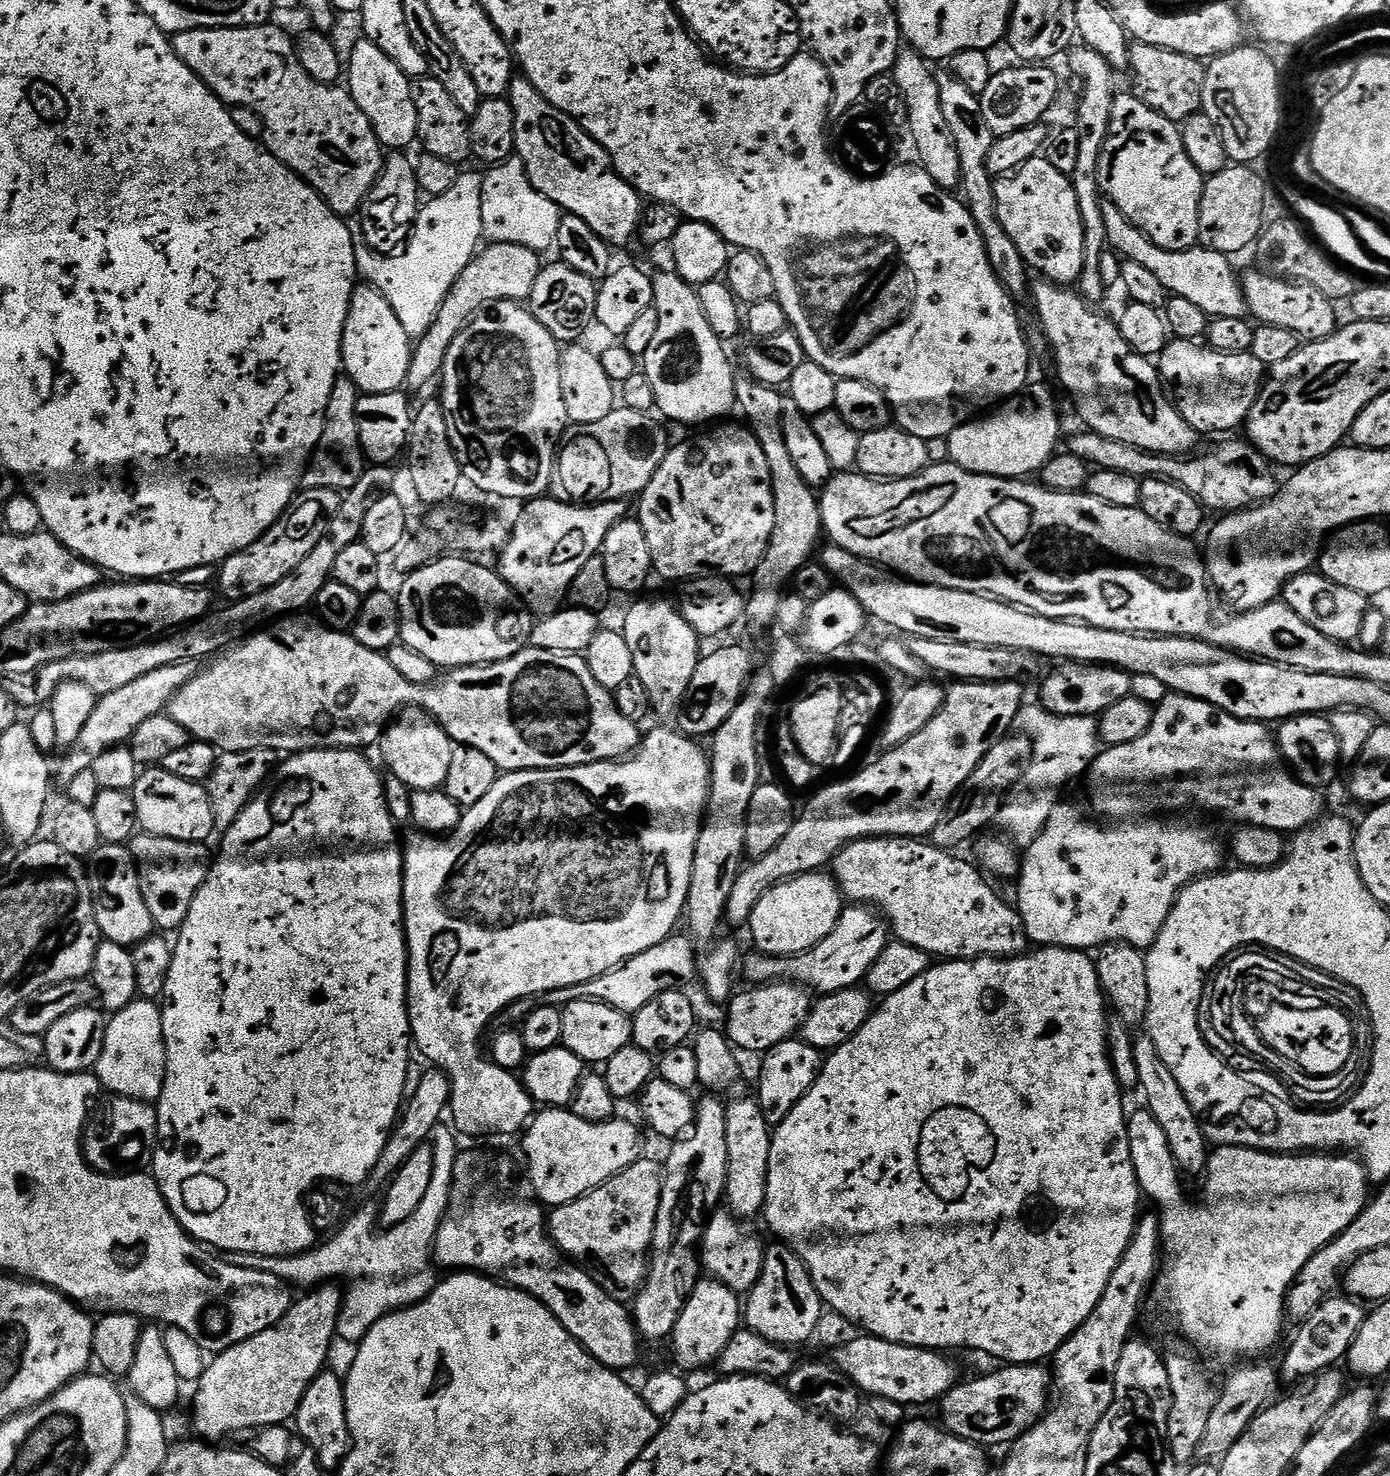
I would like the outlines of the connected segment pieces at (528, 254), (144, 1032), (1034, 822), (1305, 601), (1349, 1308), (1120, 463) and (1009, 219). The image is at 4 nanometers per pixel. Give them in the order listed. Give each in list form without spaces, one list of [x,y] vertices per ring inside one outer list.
[[[489,243],[481,247],[470,264],[462,270],[462,274],[458,274],[454,286],[450,286],[450,292],[446,294],[432,325],[415,341],[406,381],[407,391],[420,392],[431,380],[433,383],[439,377],[446,350],[450,350],[450,342],[477,310],[483,310],[489,304],[496,304],[500,300],[527,301],[528,295],[534,290],[534,282],[538,282],[541,267],[541,253],[526,246]]]
[[[138,998],[130,1006],[115,1012],[108,1020],[102,1054],[94,1069],[105,1091],[144,1103],[159,1101],[165,1082],[165,1042],[161,1007],[151,1000]]]
[[[1036,702],[1025,703],[1018,710],[1015,727],[1032,742],[1032,760],[1024,769],[1016,787],[1008,793],[1006,800],[1009,805],[1016,804],[1019,800],[1036,800],[1032,808],[1024,812],[1024,824],[1015,828],[1008,824],[1003,835],[1017,849],[1026,850],[1036,841],[1038,834],[1046,826],[1052,811],[1056,809],[1061,799],[1059,788],[1071,782],[1075,776],[1080,776],[1089,771],[1093,762],[1102,751],[1100,743],[1100,725],[1095,716],[1059,716],[1048,712]]]
[[[1316,570],[1295,576],[1283,590],[1282,603],[1290,606],[1302,622],[1314,626],[1318,634],[1326,634],[1326,638],[1347,645],[1358,640],[1363,618],[1370,609],[1369,597],[1358,594],[1358,590],[1346,590],[1346,586],[1338,586],[1338,582],[1330,582]]]
[[[1329,1295],[1328,1299],[1322,1301],[1318,1307],[1303,1317],[1300,1329],[1296,1332],[1296,1337],[1292,1340],[1292,1345],[1288,1348],[1288,1353],[1284,1356],[1284,1365],[1279,1365],[1278,1372],[1291,1382],[1303,1382],[1311,1380],[1320,1372],[1327,1372],[1335,1369],[1336,1364],[1347,1357],[1350,1346],[1362,1326],[1366,1312],[1357,1301],[1347,1295]]]
[[[1080,430],[1080,433],[1066,444],[1067,451],[1072,452],[1078,458],[1082,458],[1088,465],[1097,469],[1105,468],[1114,470],[1118,474],[1130,474],[1137,478],[1159,478],[1162,480],[1172,480],[1178,486],[1182,486],[1191,494],[1198,503],[1203,504],[1205,509],[1212,508],[1216,514],[1231,514],[1264,503],[1265,500],[1272,499],[1278,491],[1278,479],[1272,471],[1273,465],[1257,448],[1253,448],[1247,442],[1232,440],[1229,444],[1224,444],[1221,448],[1212,448],[1209,452],[1201,451],[1199,454],[1189,455],[1187,458],[1179,456],[1157,456],[1154,452],[1143,452],[1141,448],[1130,446],[1126,442],[1118,442],[1114,438],[1106,438],[1097,432]]]
[[[1038,155],[1014,174],[999,177],[995,186],[998,218],[1029,269],[1037,268],[1053,284],[1075,285],[1083,270],[1083,218],[1071,179]]]

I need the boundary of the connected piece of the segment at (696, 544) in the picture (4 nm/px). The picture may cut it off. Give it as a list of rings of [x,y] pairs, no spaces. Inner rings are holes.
[[[728,424],[725,428],[716,428],[713,432],[706,433],[704,437],[696,436],[693,440],[688,440],[685,444],[678,445],[677,448],[676,445],[669,447],[662,466],[658,466],[654,478],[650,478],[650,482],[640,493],[638,497],[638,503],[640,503],[638,519],[642,530],[646,530],[646,546],[650,546],[652,567],[657,577],[660,575],[664,580],[680,580],[679,582],[687,582],[702,576],[718,576],[721,578],[751,577],[755,573],[756,567],[762,562],[762,558],[768,549],[770,538],[774,534],[774,490],[772,489],[770,466],[766,462],[766,454],[762,454],[762,446],[752,432],[751,427],[743,427],[739,428],[736,424]]]

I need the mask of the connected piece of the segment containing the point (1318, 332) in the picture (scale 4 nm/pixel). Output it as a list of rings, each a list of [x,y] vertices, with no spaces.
[[[1259,270],[1251,271],[1245,275],[1243,273],[1242,287],[1244,302],[1250,316],[1252,312],[1253,321],[1270,326],[1282,326],[1282,330],[1290,330],[1304,342],[1321,340],[1336,331],[1337,305],[1322,294],[1318,294],[1318,290],[1314,290],[1308,284],[1282,280],[1278,276],[1268,276]]]

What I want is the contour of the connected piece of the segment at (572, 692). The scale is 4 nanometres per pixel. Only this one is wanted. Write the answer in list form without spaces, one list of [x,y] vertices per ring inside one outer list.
[[[284,618],[255,634],[249,635],[243,642],[235,645],[231,650],[225,651],[219,658],[213,659],[194,679],[186,682],[178,694],[166,709],[167,715],[178,722],[178,726],[186,726],[189,737],[204,740],[212,744],[220,752],[237,752],[238,750],[254,750],[255,748],[269,748],[277,754],[295,754],[297,752],[309,752],[315,748],[350,748],[353,750],[368,750],[375,745],[384,734],[384,729],[396,719],[397,715],[405,708],[421,708],[428,712],[446,730],[446,734],[457,745],[474,750],[482,750],[486,758],[496,763],[497,769],[504,772],[527,772],[529,768],[573,768],[583,764],[603,764],[616,762],[621,758],[628,758],[640,747],[642,732],[637,725],[631,724],[616,709],[616,701],[613,693],[604,688],[598,682],[594,682],[594,674],[590,674],[590,666],[587,659],[580,654],[566,652],[551,652],[550,650],[538,650],[531,646],[523,648],[518,654],[514,654],[508,660],[497,664],[479,664],[478,666],[466,666],[465,668],[453,668],[445,678],[437,679],[435,684],[411,684],[390,666],[387,655],[375,652],[362,642],[358,642],[348,632],[336,632],[332,628],[325,628],[319,622],[311,624],[304,618]]]

